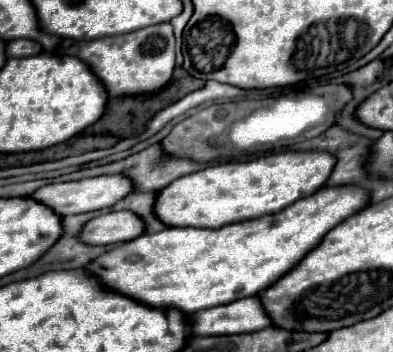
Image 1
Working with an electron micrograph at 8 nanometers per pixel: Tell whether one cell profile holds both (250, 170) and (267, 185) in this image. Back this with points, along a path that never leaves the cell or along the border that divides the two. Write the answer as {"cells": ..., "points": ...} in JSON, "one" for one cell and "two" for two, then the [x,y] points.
{"cells":"one","points":[[264,178]]}

